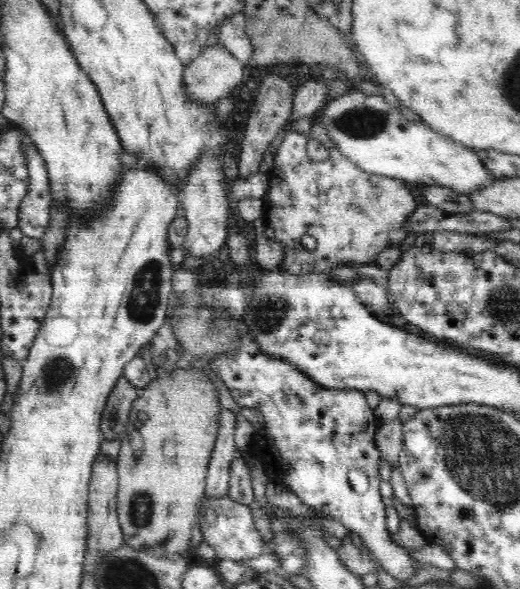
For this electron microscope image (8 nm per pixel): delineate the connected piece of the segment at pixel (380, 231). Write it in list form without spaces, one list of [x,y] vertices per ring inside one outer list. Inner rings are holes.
[[[314,121],[312,125],[312,131],[310,134],[302,134],[301,132],[289,130],[283,136],[284,140],[280,144],[278,151],[274,154],[274,166],[273,170],[269,173],[270,186],[265,196],[263,196],[263,203],[265,203],[265,217],[262,224],[268,225],[274,230],[274,237],[276,240],[282,242],[284,246],[284,260],[280,264],[281,269],[288,274],[294,276],[305,276],[305,274],[322,274],[323,276],[332,276],[332,280],[335,280],[331,271],[336,266],[350,266],[350,264],[365,264],[366,262],[371,265],[376,265],[374,260],[376,256],[383,252],[387,247],[391,246],[403,246],[411,242],[414,236],[413,232],[408,232],[404,228],[404,220],[408,214],[411,214],[418,206],[415,203],[413,194],[407,188],[406,181],[399,180],[397,178],[391,178],[387,176],[379,176],[369,174],[364,170],[361,170],[356,164],[353,164],[348,158],[341,156],[341,153],[337,150],[335,143],[327,136],[326,130],[322,127],[318,121]],[[309,140],[318,140],[329,152],[329,158],[326,160],[315,161],[307,155],[307,144]]]

